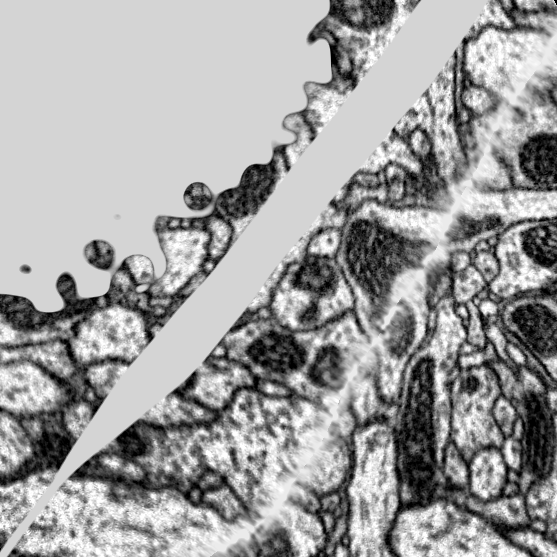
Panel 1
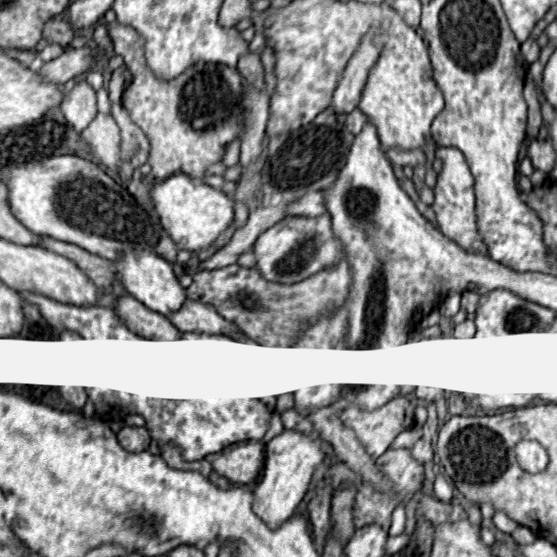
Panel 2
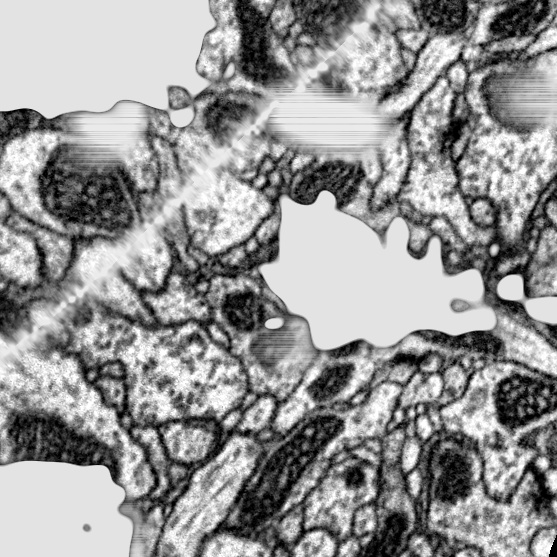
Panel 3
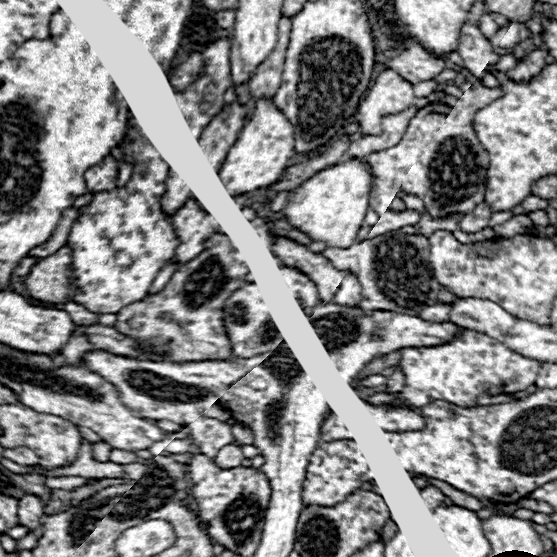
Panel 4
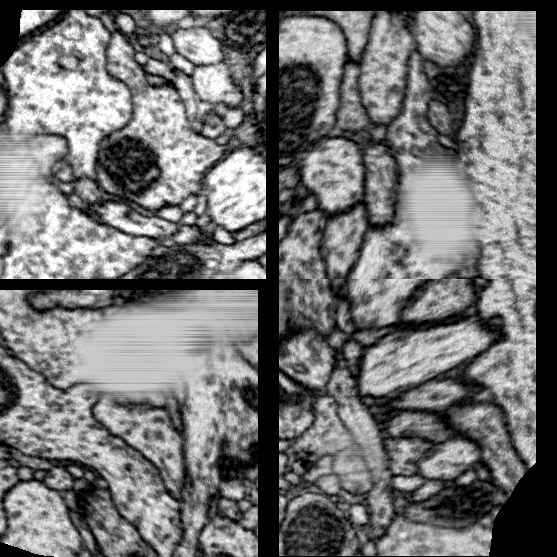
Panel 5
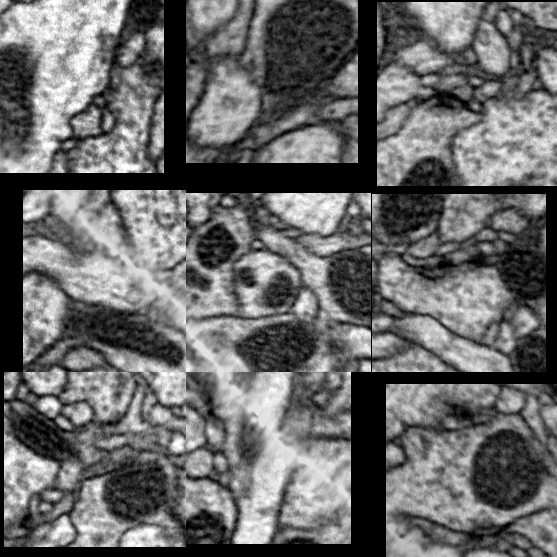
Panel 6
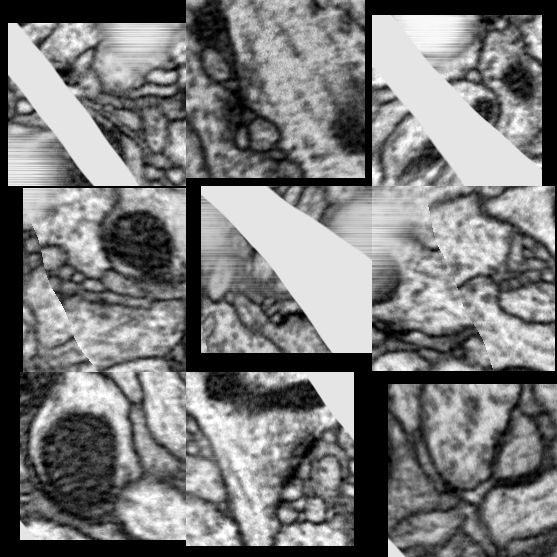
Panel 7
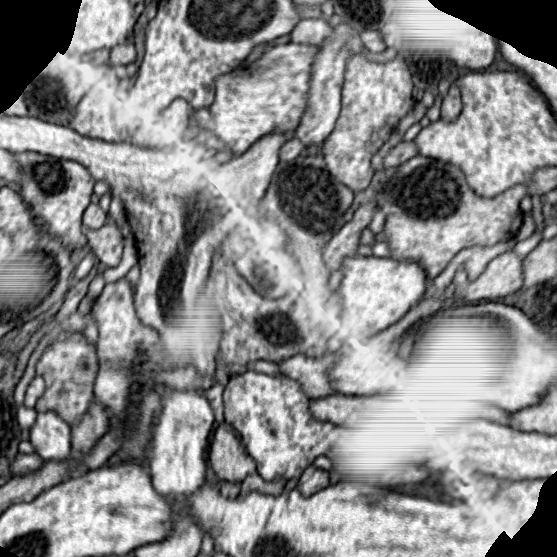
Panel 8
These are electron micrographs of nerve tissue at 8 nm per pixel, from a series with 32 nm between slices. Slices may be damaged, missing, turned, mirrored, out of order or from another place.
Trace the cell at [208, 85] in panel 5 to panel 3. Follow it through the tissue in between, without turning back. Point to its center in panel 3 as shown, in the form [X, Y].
[138, 161]

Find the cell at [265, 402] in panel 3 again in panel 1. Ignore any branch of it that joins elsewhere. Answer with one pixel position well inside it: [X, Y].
[366, 403]

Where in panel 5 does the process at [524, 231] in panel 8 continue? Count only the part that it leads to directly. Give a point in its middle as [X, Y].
[161, 70]

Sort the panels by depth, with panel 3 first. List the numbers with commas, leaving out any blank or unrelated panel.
3, 1, 6, 4, 8, 7, 2, 5

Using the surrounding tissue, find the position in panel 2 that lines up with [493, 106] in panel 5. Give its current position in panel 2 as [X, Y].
[28, 432]

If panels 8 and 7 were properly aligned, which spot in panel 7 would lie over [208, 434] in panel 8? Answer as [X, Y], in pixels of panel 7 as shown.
[513, 484]

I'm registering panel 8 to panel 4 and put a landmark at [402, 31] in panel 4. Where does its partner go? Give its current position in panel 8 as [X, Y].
[556, 294]

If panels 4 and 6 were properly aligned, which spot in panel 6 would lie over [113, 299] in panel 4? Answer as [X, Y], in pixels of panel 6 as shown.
[168, 256]

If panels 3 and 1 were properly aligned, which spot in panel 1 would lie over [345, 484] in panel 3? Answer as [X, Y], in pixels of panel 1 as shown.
[468, 398]

